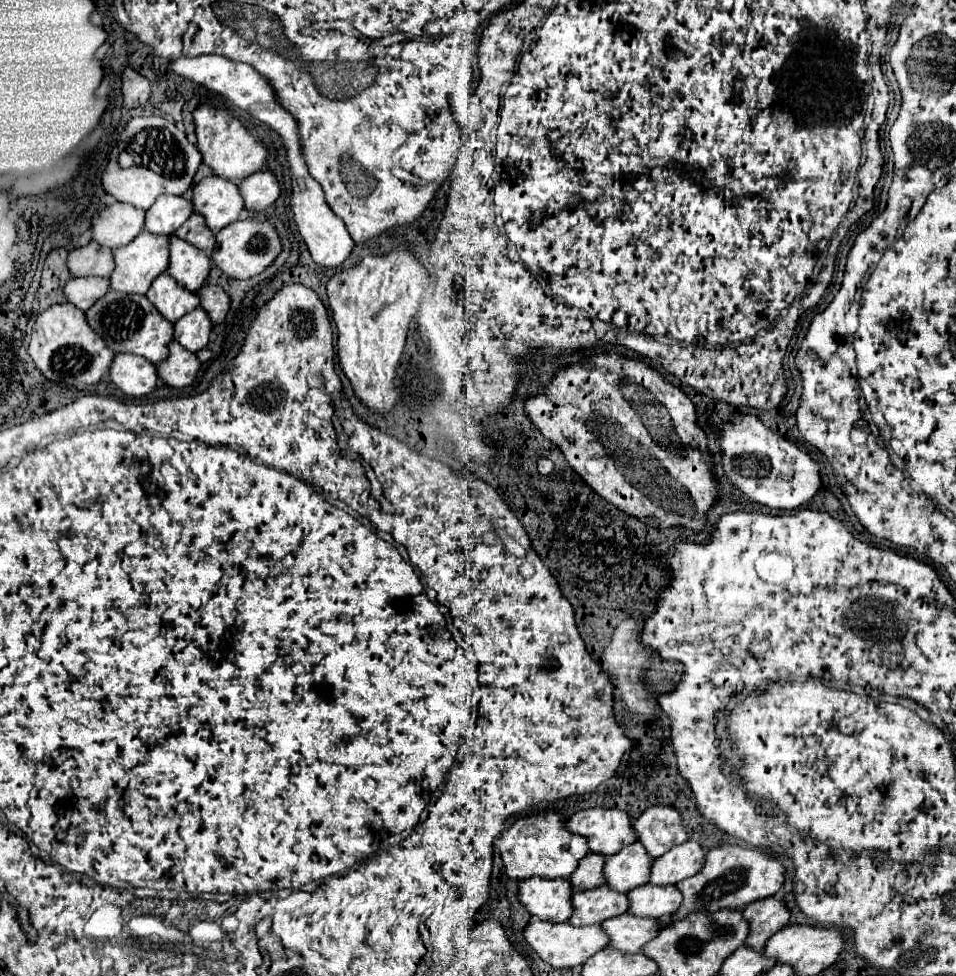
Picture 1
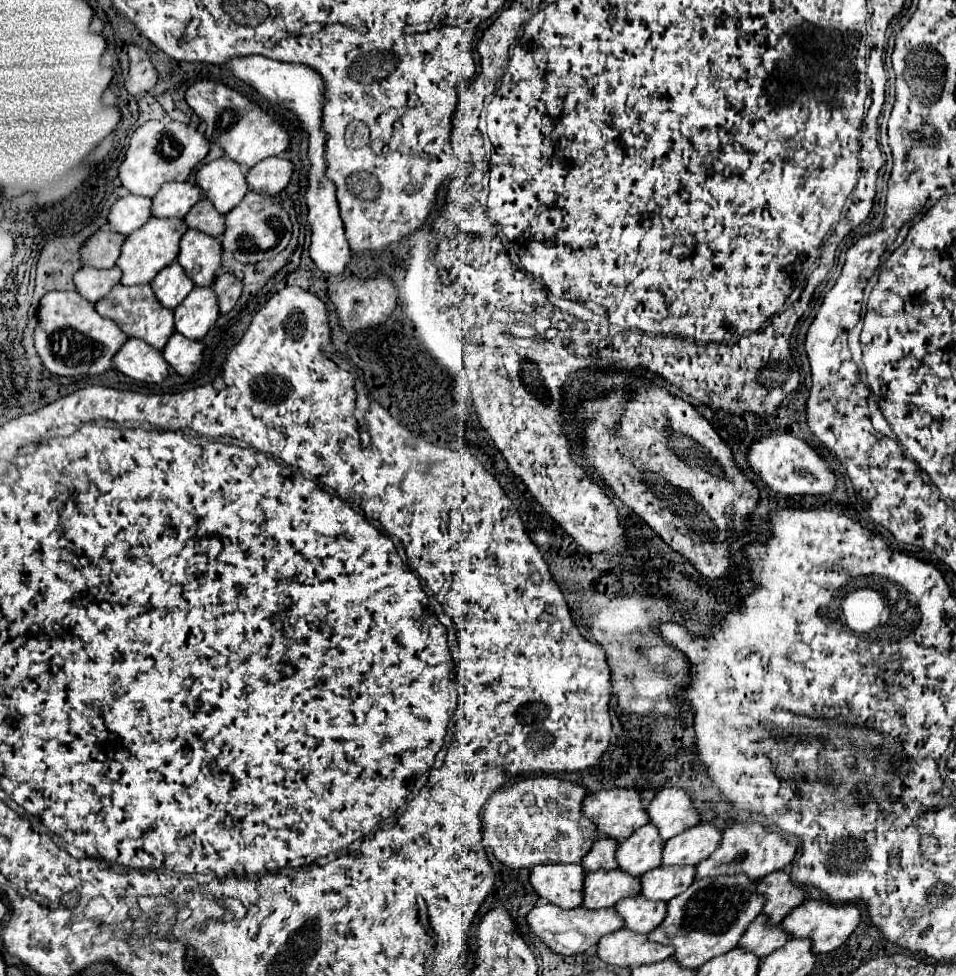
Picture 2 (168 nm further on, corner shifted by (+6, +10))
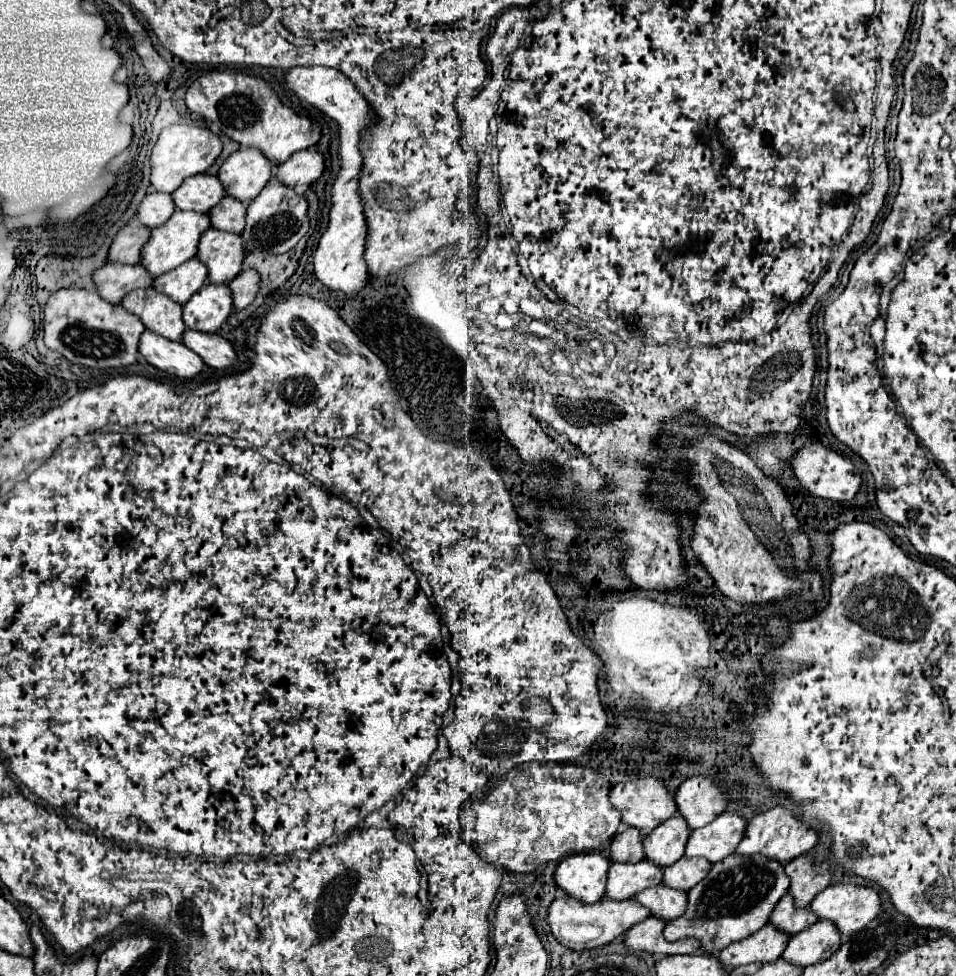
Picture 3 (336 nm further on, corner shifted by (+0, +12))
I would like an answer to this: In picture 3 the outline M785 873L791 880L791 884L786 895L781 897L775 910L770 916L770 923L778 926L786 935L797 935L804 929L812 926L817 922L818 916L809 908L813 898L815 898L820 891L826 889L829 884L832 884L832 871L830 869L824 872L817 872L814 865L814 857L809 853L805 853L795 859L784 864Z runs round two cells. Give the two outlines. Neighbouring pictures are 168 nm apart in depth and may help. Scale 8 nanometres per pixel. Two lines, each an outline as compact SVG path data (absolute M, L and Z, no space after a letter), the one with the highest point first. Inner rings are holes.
M809 852L786 862L784 869L791 880L788 892L793 894L796 906L809 907L813 898L833 883L832 871L817 872Z
M793 894L781 897L770 916L770 923L778 926L786 935L797 935L817 922L818 916L809 907L796 906Z

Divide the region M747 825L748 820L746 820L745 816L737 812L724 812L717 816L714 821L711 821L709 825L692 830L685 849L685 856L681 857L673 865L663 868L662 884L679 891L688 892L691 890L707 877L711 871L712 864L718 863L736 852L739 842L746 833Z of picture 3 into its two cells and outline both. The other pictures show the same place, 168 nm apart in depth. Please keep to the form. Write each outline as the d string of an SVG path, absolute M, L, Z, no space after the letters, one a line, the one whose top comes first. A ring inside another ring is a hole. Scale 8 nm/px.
M737 812L721 813L709 825L692 830L684 857L704 857L711 864L718 863L736 852L747 825L745 816Z
M681 857L679 861L663 868L663 881L667 887L688 892L710 873L712 864L704 857Z

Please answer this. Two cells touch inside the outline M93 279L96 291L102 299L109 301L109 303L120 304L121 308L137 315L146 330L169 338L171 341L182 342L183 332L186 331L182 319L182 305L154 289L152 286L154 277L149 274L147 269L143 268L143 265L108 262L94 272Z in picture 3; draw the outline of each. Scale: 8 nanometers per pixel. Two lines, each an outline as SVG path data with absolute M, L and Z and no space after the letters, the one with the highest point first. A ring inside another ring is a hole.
M108 262L94 272L96 291L109 303L120 304L134 289L148 288L154 283L154 277L143 265L128 265Z
M153 286L134 289L120 301L121 308L137 315L146 330L182 342L186 331L182 319L182 305L156 291Z

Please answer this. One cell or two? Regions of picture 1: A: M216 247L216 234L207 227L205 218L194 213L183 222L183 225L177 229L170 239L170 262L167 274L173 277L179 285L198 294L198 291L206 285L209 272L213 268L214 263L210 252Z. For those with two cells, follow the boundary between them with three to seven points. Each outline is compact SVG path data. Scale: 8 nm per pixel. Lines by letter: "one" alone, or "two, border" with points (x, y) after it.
A: two, border (174, 235), (188, 240), (209, 252)

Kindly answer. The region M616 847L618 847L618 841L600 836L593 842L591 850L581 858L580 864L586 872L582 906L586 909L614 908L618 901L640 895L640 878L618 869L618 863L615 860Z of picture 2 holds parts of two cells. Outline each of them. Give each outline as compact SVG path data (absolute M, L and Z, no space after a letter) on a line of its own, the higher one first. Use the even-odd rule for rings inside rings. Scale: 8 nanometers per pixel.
M600 836L593 842L591 850L582 858L580 864L586 873L594 871L611 871L618 868L615 860L615 850L618 847L618 841L615 839L603 838Z
M618 868L584 876L582 906L586 909L614 908L618 901L636 895L640 895L640 878Z

